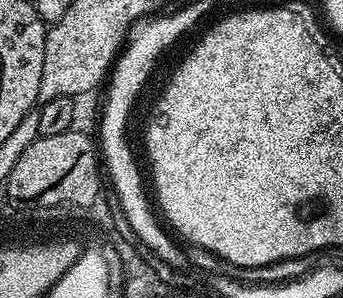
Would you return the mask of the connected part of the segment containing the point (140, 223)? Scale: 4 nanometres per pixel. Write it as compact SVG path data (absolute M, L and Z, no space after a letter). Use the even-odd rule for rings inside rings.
M122 48L116 61L113 62L111 76L107 81L109 94L105 97L105 106L101 109L101 137L99 136L99 153L103 158L107 177L117 177L117 184L111 187L112 192L121 200L121 209L124 222L133 221L128 230L135 234L134 237L140 244L145 244L155 251L159 251L175 269L186 270L187 255L178 245L163 231L156 217L151 211L151 199L147 197L147 185L143 183L143 177L137 163L135 149L125 149L125 141L121 141L121 129L125 129L125 113L135 113L136 101L139 93L146 85L154 67L157 67L157 51L151 53L139 53L139 51L127 51Z

